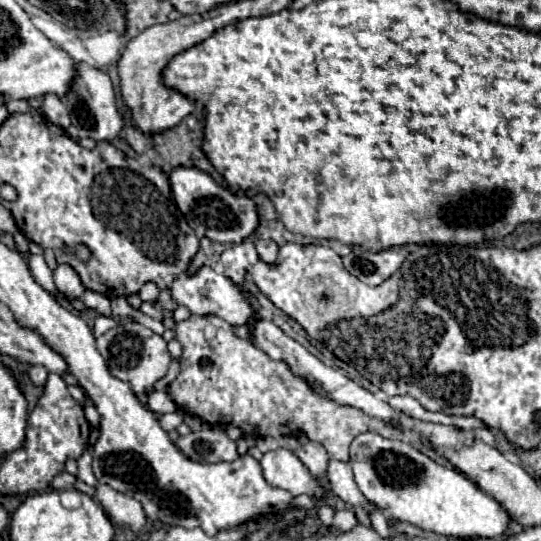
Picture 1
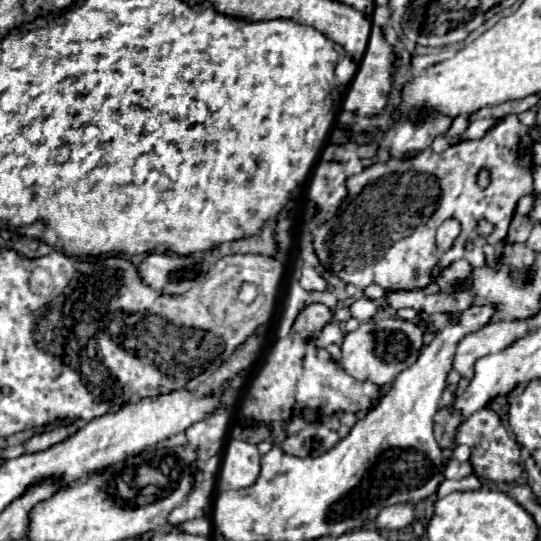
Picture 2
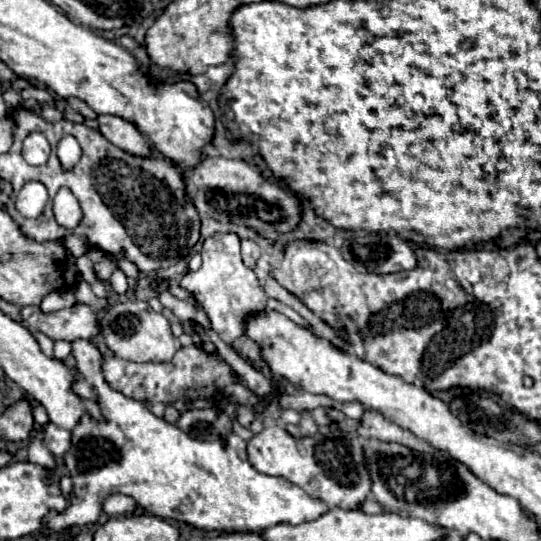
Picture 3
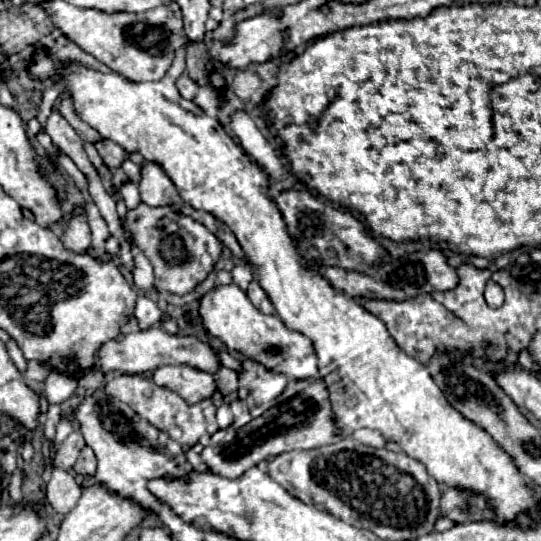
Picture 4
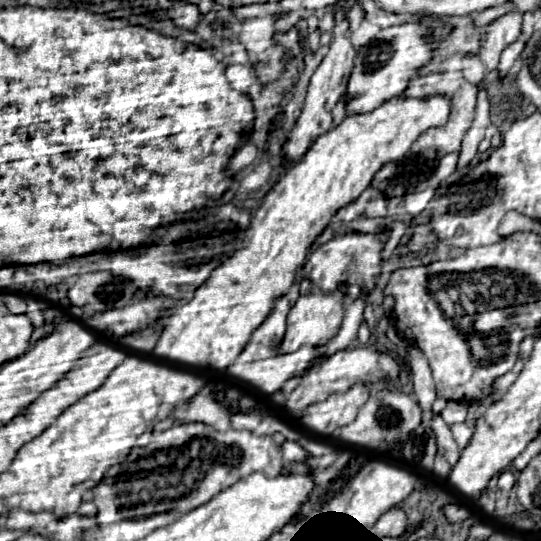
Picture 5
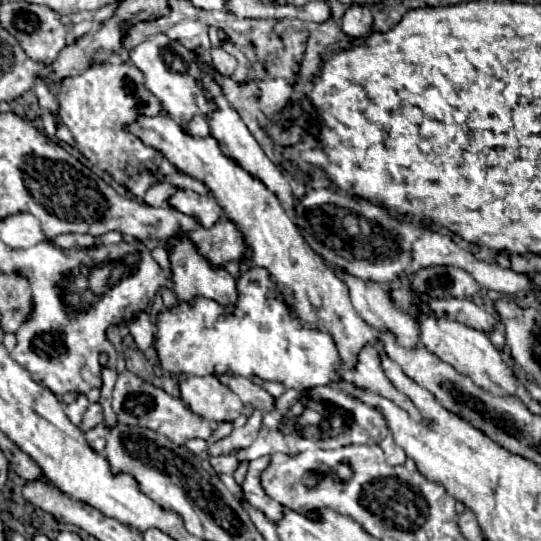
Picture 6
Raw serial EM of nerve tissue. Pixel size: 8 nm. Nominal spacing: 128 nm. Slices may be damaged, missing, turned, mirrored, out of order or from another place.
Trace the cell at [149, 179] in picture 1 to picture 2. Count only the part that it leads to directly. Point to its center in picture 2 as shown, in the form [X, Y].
[382, 235]

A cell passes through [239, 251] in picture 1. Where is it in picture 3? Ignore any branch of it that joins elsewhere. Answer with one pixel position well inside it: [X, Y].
[226, 290]

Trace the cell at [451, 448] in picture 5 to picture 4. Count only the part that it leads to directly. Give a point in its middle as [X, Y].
[71, 448]

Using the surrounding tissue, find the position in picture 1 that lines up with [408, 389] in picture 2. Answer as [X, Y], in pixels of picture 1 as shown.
[117, 393]

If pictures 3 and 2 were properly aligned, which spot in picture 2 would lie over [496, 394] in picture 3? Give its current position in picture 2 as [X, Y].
[39, 409]

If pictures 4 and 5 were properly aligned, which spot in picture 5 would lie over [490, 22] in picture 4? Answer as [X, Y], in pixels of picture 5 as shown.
[47, 29]

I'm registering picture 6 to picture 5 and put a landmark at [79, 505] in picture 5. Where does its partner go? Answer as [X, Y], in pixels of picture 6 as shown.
[468, 520]

